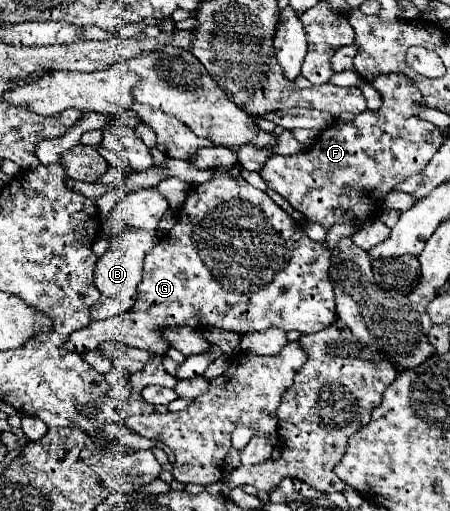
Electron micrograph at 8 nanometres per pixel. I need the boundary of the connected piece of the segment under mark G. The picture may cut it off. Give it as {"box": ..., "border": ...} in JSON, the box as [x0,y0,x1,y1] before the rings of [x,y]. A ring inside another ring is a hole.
{"box":[64,166,336,354],"border":[[[240,166],[220,168],[214,170],[212,180],[188,190],[174,228],[146,252],[144,274],[138,284],[134,306],[116,318],[90,322],[90,326],[72,332],[64,342],[64,350],[76,350],[82,354],[94,350],[102,342],[116,340],[150,354],[164,354],[168,346],[162,346],[160,332],[168,326],[212,326],[238,334],[262,332],[268,328],[280,328],[284,332],[296,330],[300,334],[320,332],[336,322],[336,304],[332,298],[332,284],[328,282],[328,268],[330,252],[326,242],[314,242],[308,236],[304,238],[304,230],[290,214],[274,204],[266,192],[256,190],[240,176]]]}

